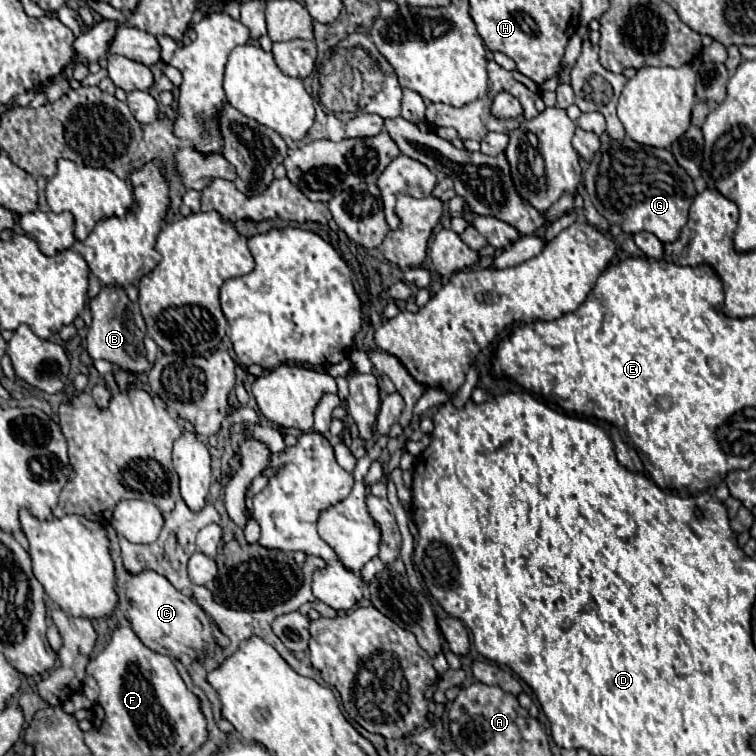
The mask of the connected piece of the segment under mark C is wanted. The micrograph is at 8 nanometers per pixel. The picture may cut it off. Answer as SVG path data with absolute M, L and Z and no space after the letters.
M142 570L138 574L132 574L132 578L124 584L124 590L128 598L126 618L144 646L166 654L172 660L178 658L178 654L196 658L198 652L206 648L208 640L212 638L208 614L192 598L176 590L164 576L154 570Z

